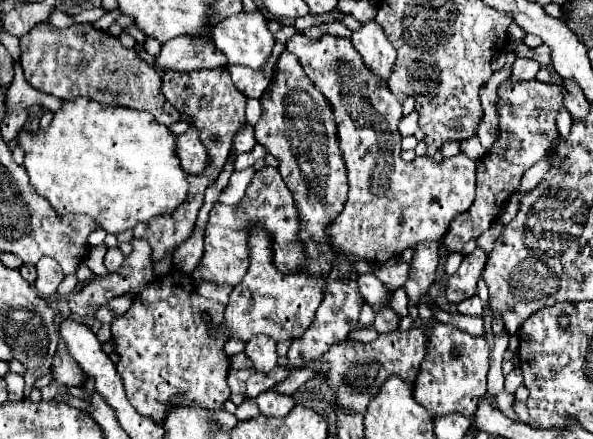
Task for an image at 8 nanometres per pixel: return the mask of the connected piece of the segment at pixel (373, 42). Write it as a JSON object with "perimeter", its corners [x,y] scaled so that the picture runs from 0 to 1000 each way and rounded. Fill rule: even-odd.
{"perimeter":[[[622,48],[602,75],[595,75],[592,98],[602,112],[602,121],[609,121],[616,153],[626,166],[636,166],[636,175],[649,175],[649,189],[653,189],[656,185],[653,175],[666,148],[669,116],[642,71],[646,66],[632,48]]]}

